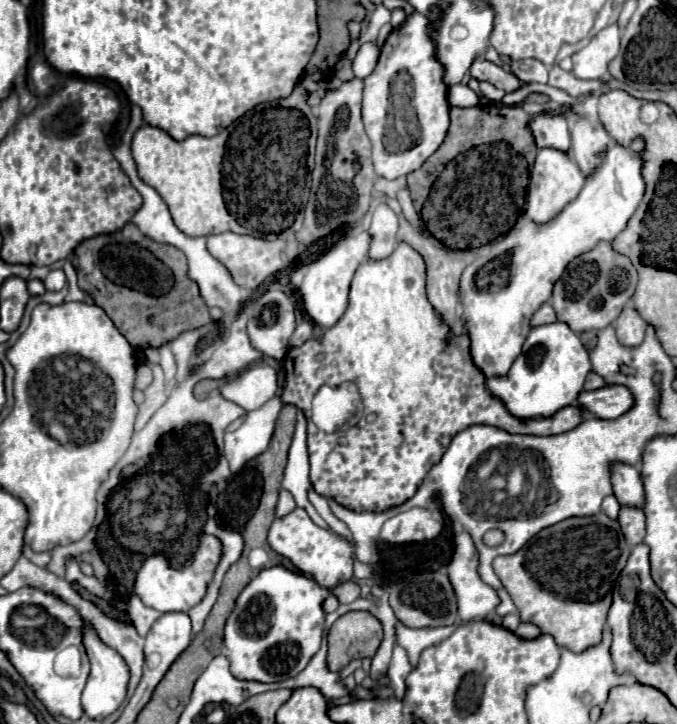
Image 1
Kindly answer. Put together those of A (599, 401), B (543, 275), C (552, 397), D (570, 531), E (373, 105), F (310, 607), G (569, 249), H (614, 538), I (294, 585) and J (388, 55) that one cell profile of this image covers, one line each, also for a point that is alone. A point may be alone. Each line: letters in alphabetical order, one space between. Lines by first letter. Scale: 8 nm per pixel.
A
B G
C
D H
E J
F I

